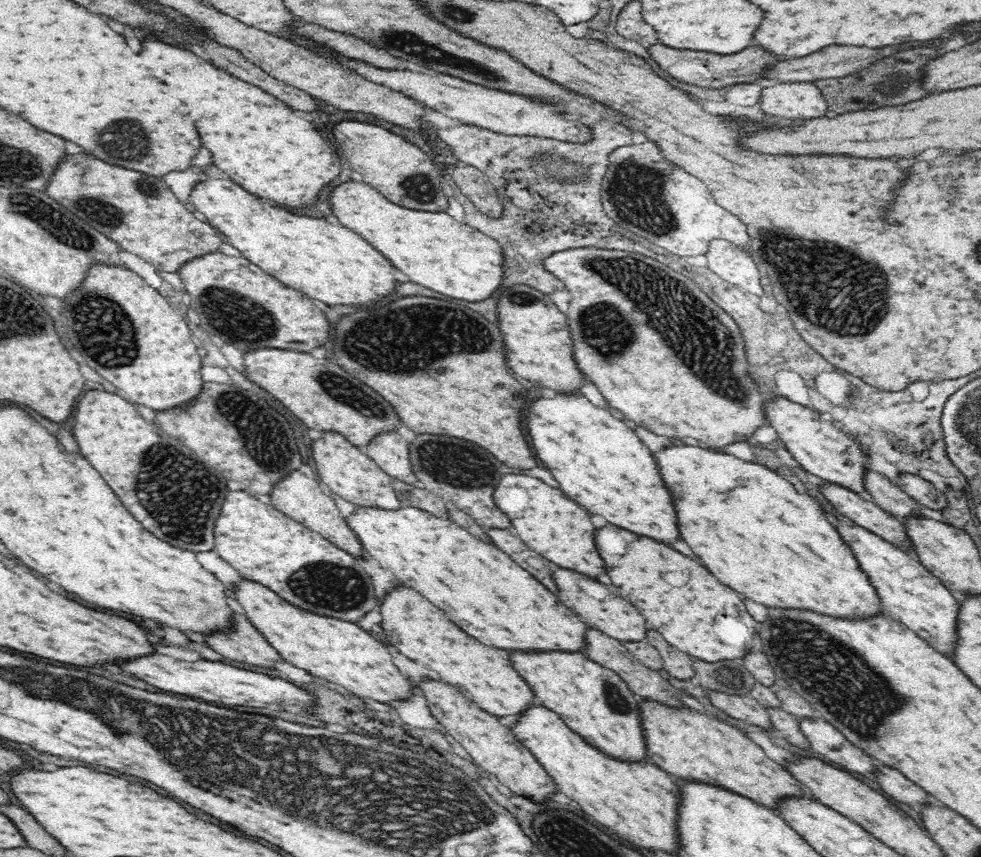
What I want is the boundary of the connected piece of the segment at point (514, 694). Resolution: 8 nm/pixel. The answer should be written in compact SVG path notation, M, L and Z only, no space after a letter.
M405 585L398 586L394 592L386 593L386 600L378 611L390 644L410 660L436 671L442 681L474 701L482 710L500 718L522 717L534 706L536 695L515 670L509 651L488 648L476 638L464 634L464 630L452 624L440 608L430 604L419 592Z

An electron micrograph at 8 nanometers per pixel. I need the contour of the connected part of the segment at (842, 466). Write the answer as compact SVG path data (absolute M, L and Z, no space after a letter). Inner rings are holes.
M783 396L767 403L767 417L769 425L778 434L778 442L783 443L793 458L810 474L856 494L867 491L867 472L870 470L868 452L840 425L822 421L818 411L794 404Z

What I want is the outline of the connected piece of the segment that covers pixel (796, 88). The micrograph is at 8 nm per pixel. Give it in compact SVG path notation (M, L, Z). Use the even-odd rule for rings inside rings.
M813 81L765 84L760 100L762 112L784 118L824 118L828 99Z

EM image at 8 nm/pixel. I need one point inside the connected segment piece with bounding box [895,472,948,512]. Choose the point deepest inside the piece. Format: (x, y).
(922, 491)

